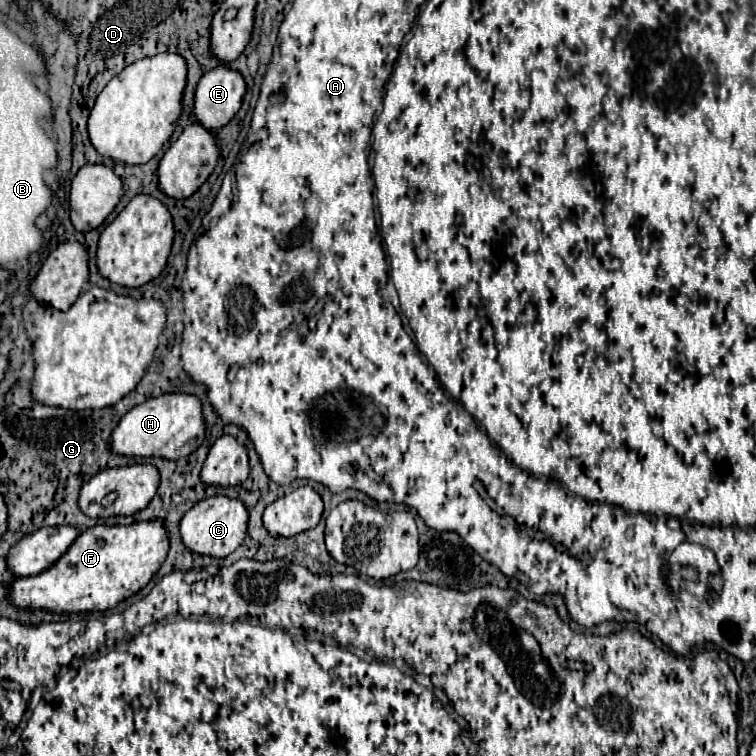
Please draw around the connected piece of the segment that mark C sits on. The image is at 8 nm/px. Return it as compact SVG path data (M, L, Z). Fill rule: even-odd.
M218 494L200 500L184 514L180 522L180 534L188 550L196 554L208 554L214 558L224 558L242 544L246 536L246 526L248 526L248 510L244 508L244 502L238 498L228 498Z

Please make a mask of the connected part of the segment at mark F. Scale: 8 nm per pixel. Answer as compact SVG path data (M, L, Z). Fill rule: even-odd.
M164 520L132 522L128 526L96 524L86 528L52 568L36 576L16 578L10 602L20 608L46 608L52 612L114 608L152 580L168 556L168 546L168 528Z

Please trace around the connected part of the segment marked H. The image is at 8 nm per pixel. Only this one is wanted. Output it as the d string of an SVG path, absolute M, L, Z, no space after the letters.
M170 392L132 408L114 428L110 446L116 454L124 456L160 456L178 460L192 454L202 444L204 434L206 422L202 414L202 402L192 394Z

